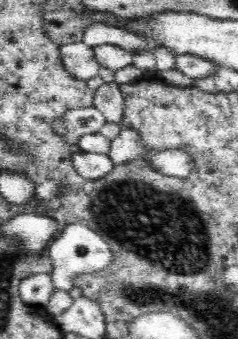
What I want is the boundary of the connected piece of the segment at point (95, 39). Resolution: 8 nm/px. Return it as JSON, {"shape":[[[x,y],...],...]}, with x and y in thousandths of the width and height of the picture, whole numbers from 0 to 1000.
{"shape":[[[437,65],[366,77],[340,121],[374,139],[479,130],[559,156],[626,142],[618,124],[571,97],[546,97],[529,86],[504,86],[504,80]]]}

